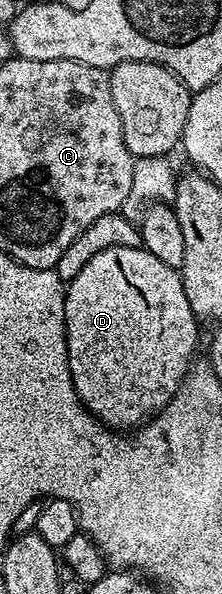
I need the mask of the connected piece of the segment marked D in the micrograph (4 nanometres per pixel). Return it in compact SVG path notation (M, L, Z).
M113 246L96 252L96 256L76 272L65 291L68 368L78 398L103 427L118 432L129 431L126 430L129 426L141 427L173 400L195 361L200 322L194 317L188 296L184 296L181 273L164 264L164 260L156 260L156 256L142 246Z

